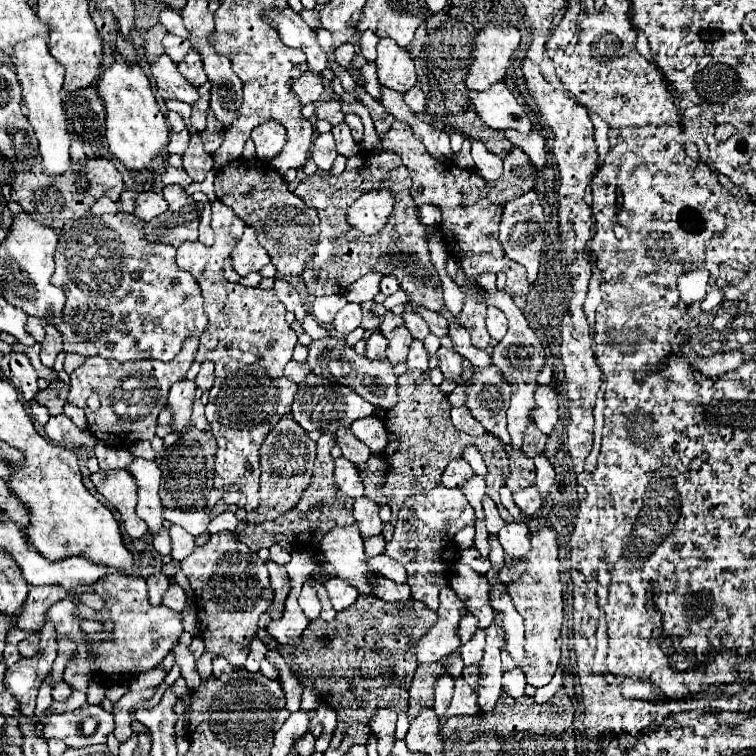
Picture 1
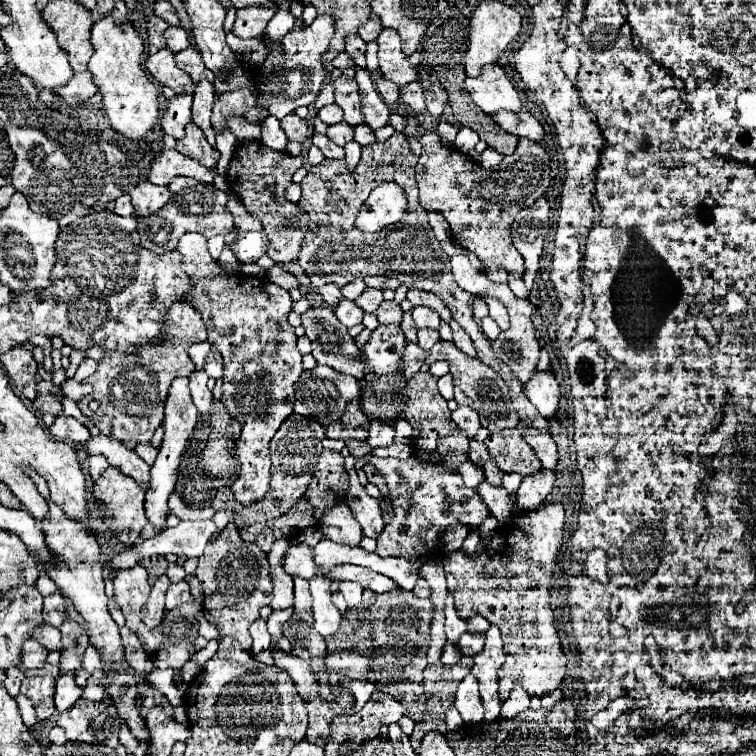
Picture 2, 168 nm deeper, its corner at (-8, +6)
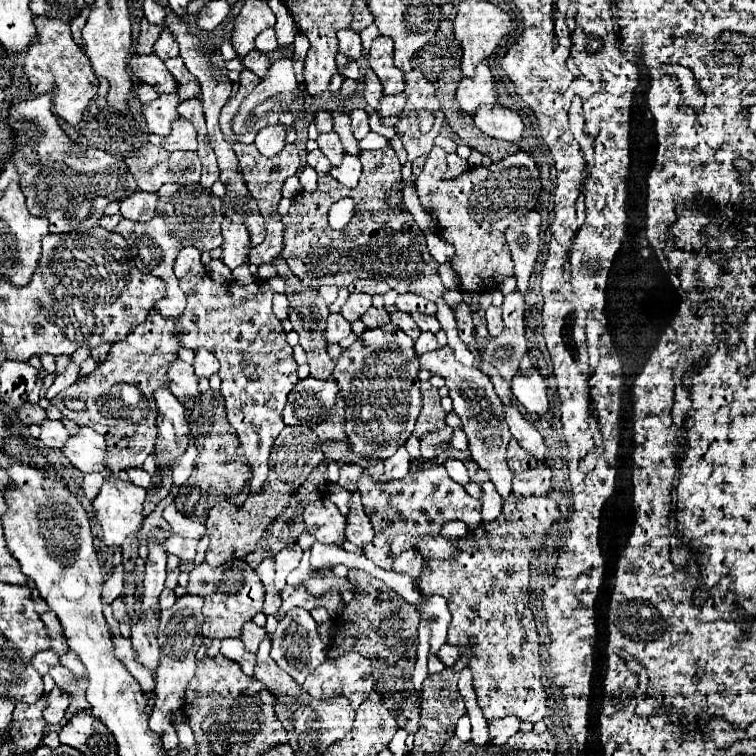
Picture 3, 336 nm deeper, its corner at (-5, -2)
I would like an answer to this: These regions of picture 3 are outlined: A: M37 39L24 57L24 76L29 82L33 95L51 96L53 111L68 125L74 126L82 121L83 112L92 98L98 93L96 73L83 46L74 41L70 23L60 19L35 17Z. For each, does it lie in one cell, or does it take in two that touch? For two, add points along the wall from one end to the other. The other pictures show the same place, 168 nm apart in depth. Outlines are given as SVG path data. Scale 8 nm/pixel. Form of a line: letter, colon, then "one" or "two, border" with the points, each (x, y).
A: one

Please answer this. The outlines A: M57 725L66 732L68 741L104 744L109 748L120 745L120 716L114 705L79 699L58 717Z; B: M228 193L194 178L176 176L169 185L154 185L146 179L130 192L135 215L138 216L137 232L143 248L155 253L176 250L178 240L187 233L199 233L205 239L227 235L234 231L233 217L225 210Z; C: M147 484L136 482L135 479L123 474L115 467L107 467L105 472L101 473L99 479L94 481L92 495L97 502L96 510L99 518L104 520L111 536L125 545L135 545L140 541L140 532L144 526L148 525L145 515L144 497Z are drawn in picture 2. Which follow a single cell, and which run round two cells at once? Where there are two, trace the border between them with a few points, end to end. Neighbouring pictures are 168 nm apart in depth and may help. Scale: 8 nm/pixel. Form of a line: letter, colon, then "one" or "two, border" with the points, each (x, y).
A: one
B: two, border (168, 185), (168, 201), (152, 214), (138, 217)
C: one

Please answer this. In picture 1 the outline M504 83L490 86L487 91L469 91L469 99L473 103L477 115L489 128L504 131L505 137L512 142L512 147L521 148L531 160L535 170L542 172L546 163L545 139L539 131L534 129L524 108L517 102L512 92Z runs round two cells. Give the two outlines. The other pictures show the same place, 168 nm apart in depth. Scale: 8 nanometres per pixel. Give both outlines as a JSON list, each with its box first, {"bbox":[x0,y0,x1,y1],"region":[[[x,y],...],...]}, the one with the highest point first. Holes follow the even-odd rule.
[{"bbox":[469,83,534,134],"region":[[[498,83],[487,91],[469,91],[469,99],[477,115],[489,128],[498,131],[515,129],[521,134],[529,134],[534,126],[525,109],[505,85]]]},{"bbox":[504,129,546,172],"region":[[[515,129],[504,130],[505,137],[512,142],[512,147],[521,148],[531,160],[535,170],[542,172],[546,163],[545,139],[536,129],[529,134],[521,134]]]}]

